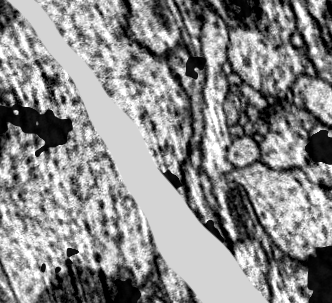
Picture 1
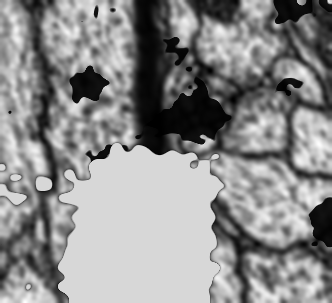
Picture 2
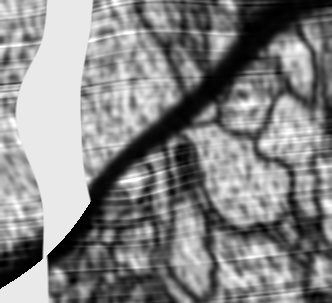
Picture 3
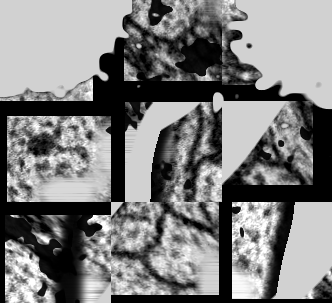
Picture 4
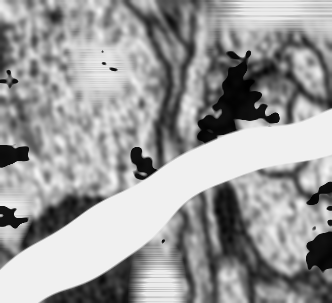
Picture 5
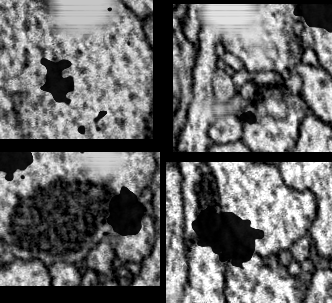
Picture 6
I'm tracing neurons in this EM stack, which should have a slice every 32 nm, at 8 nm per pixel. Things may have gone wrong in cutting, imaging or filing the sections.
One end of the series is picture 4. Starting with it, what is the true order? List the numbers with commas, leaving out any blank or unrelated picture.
4, 6, 5, 1, 3, 2

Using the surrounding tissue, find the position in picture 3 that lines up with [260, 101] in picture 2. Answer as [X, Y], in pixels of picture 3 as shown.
[253, 76]

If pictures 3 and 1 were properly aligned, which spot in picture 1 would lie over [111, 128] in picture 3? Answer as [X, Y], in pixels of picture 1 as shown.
[94, 163]

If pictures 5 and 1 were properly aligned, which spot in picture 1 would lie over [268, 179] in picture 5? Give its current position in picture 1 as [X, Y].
[279, 176]

